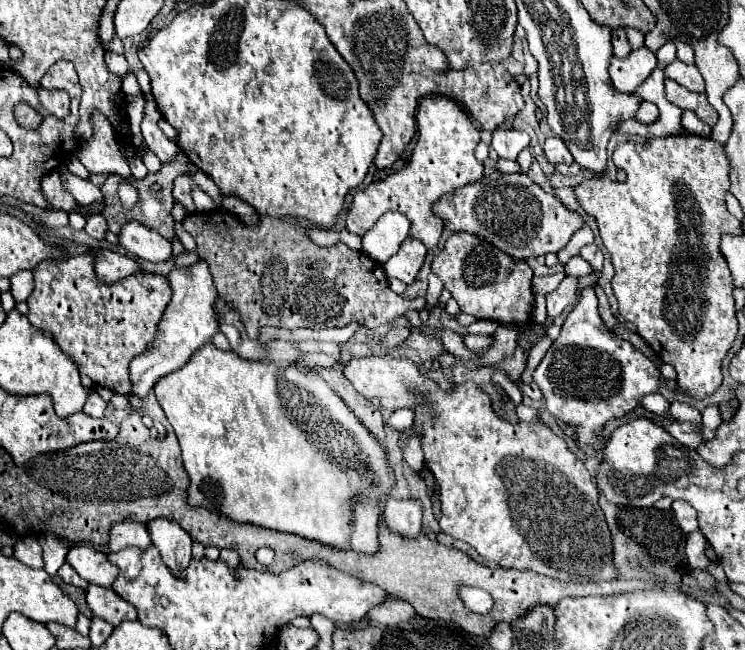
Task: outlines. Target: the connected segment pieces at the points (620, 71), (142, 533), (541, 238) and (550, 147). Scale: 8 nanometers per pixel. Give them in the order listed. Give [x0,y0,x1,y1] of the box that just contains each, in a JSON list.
[[609,46,655,94],[107,520,151,552],[433,172,585,260],[543,136,573,164]]

